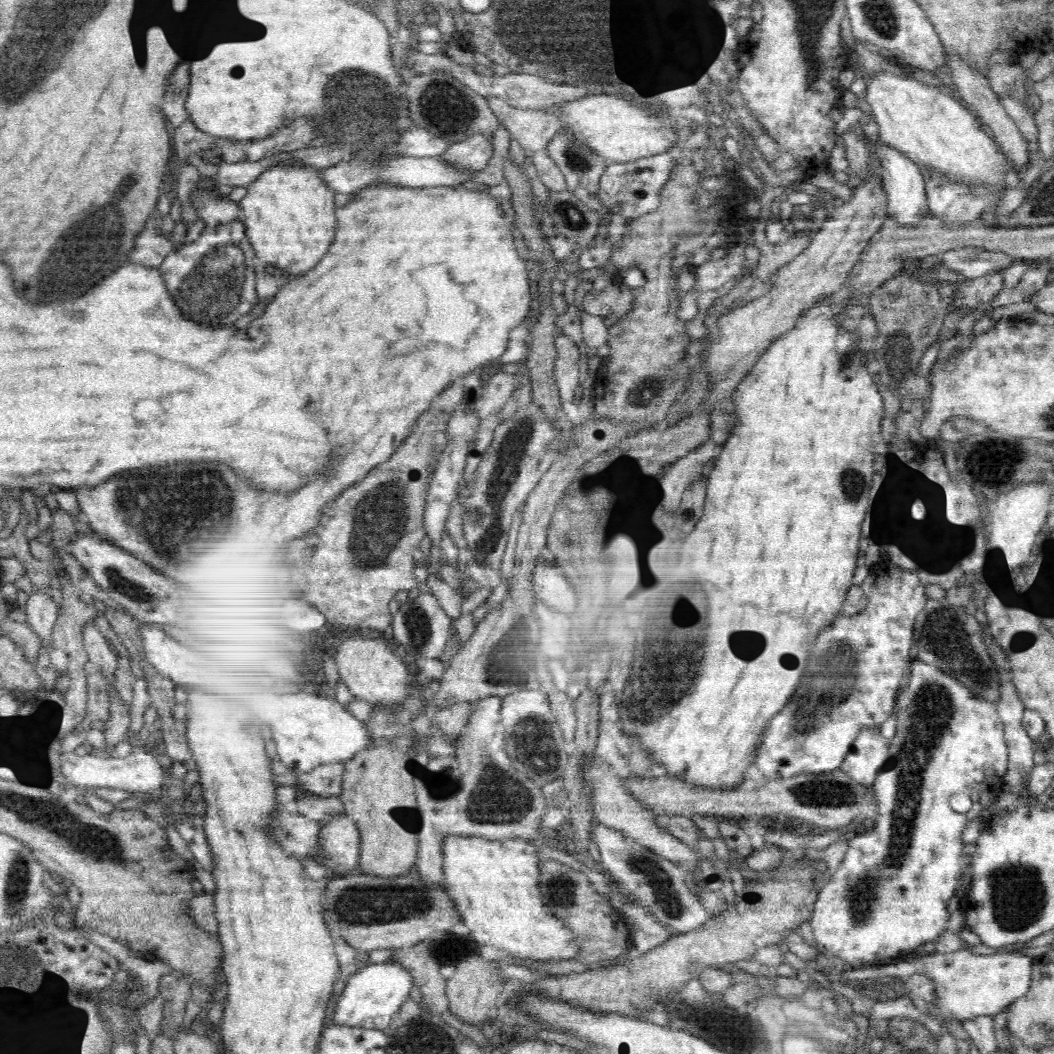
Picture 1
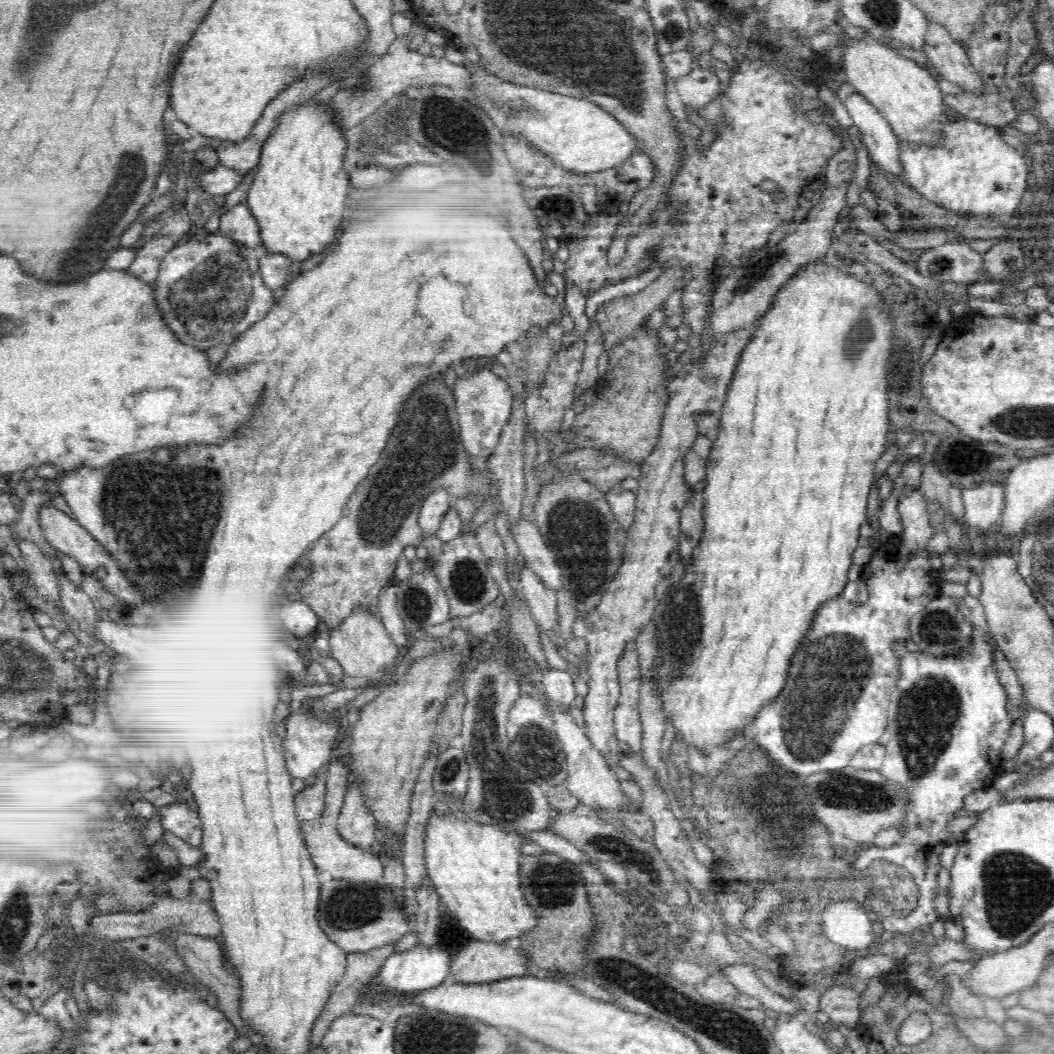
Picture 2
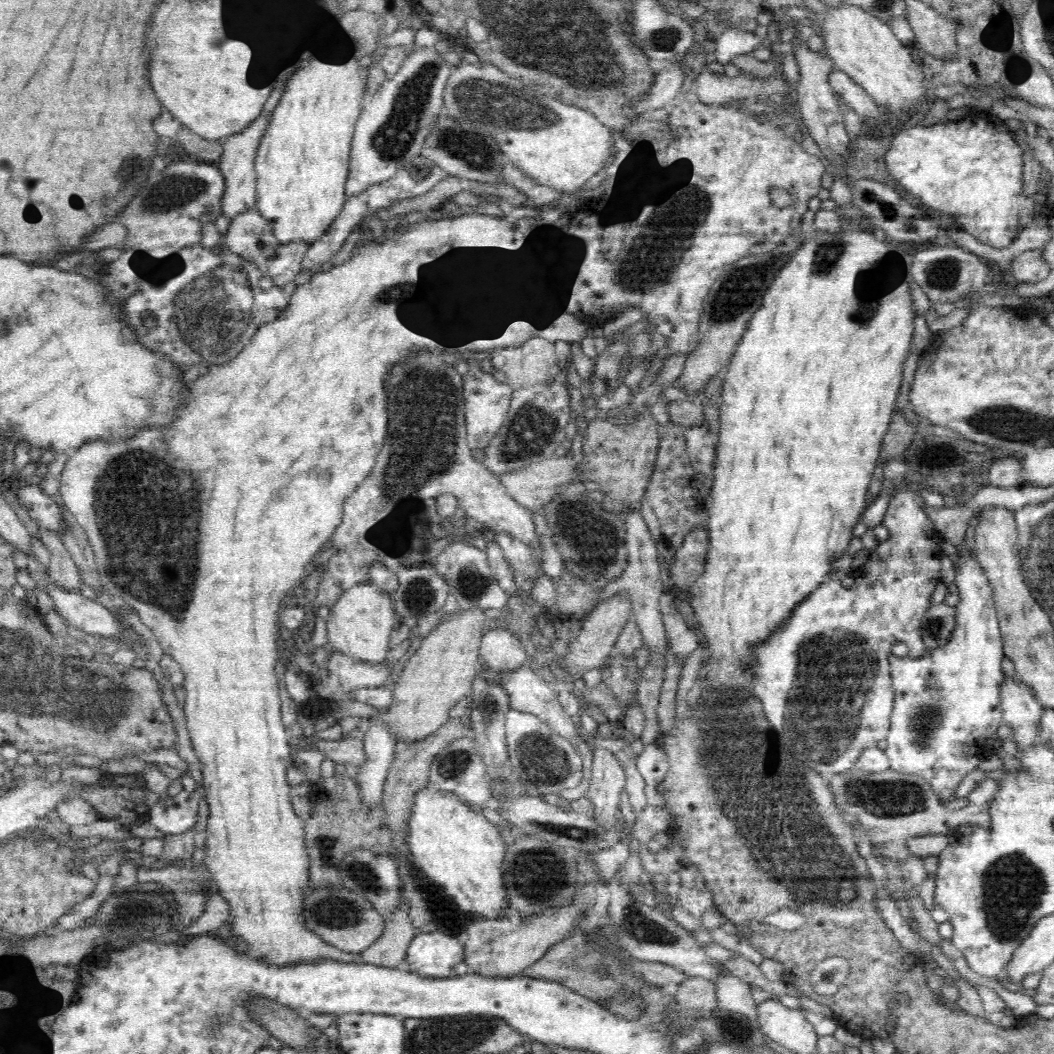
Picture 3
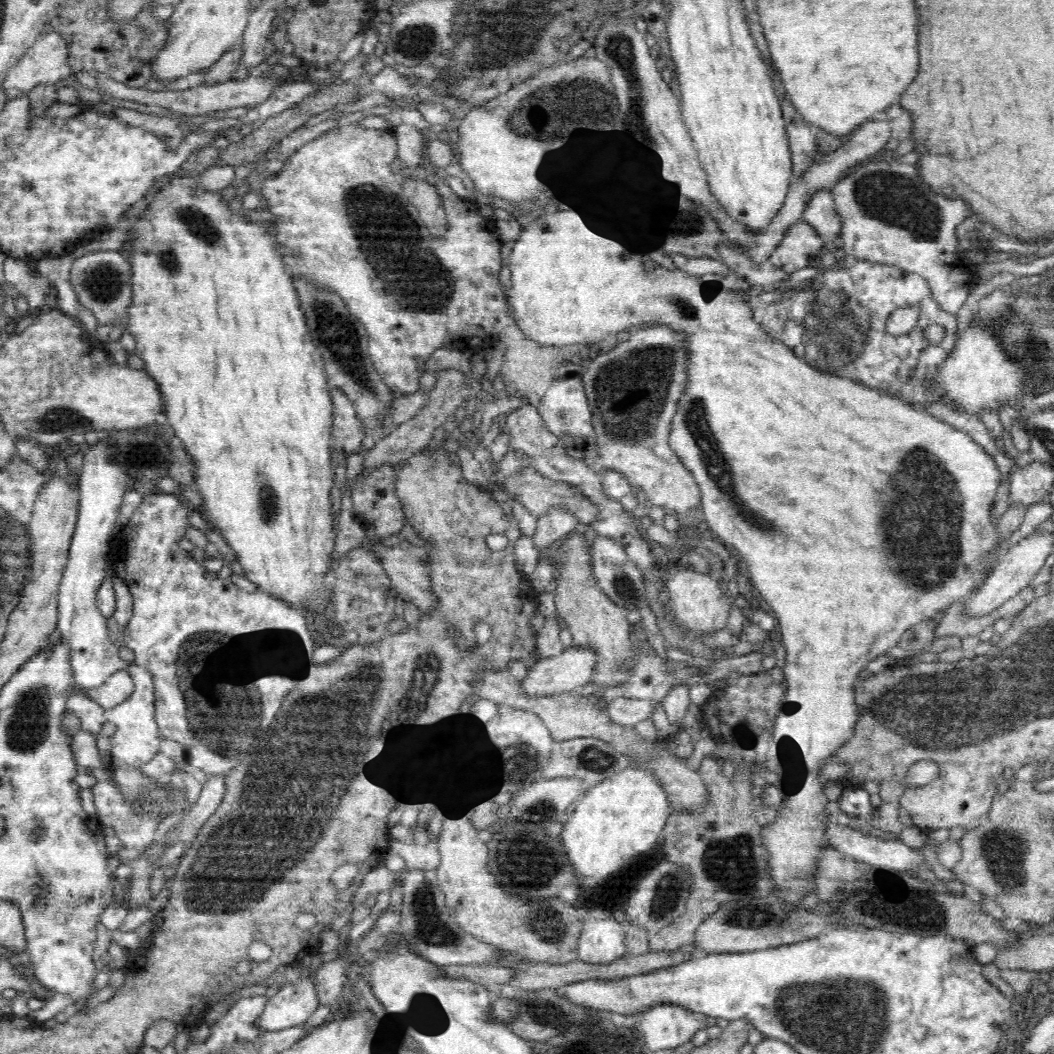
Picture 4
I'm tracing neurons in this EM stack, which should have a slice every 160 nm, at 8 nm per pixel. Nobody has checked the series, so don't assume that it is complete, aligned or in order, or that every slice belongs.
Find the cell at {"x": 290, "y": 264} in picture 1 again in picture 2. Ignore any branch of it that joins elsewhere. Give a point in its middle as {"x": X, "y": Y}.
{"x": 299, "y": 197}

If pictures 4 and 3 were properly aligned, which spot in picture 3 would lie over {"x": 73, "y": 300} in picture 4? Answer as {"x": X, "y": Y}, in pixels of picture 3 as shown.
{"x": 980, "y": 300}

